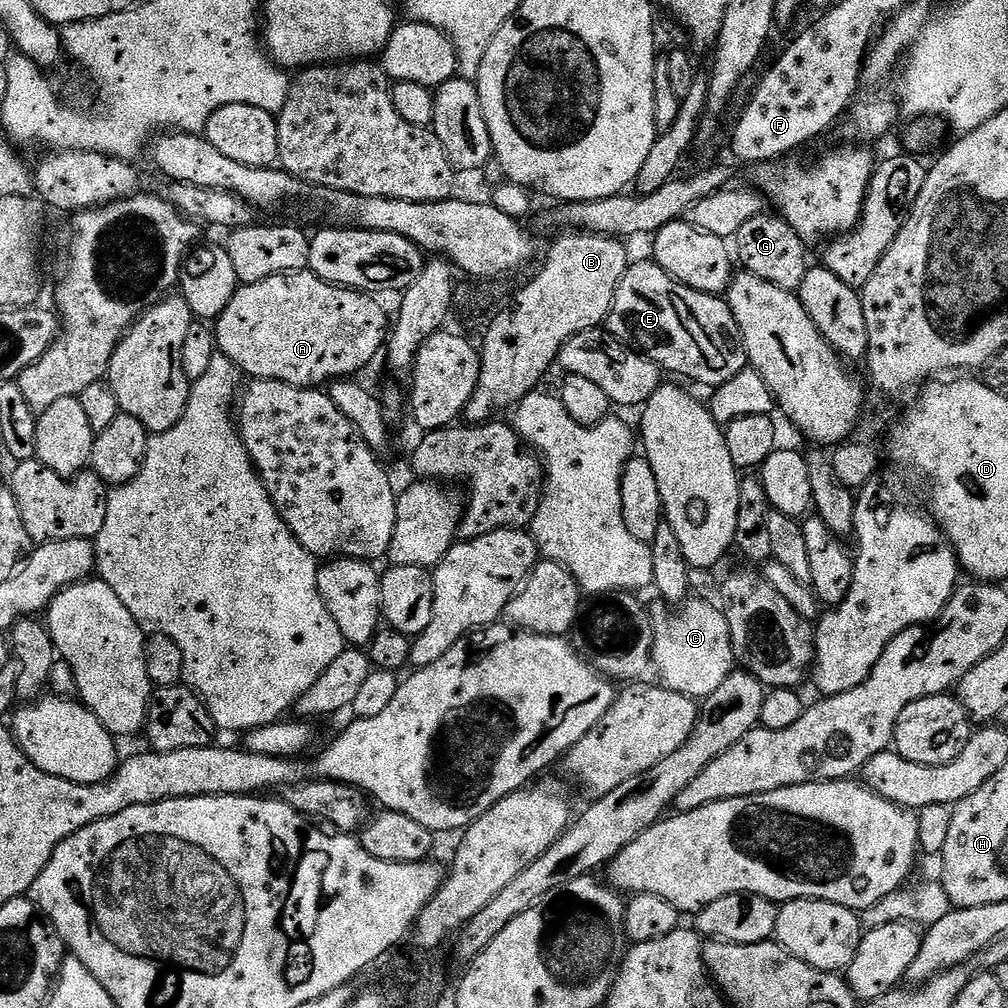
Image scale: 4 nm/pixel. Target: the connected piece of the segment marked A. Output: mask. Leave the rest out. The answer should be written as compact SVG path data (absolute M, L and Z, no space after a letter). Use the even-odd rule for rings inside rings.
M297 270L295 272L285 272L283 276L271 276L262 282L253 284L240 284L237 287L234 298L230 298L230 306L222 315L217 316L214 321L214 331L216 334L216 347L234 366L238 366L245 377L258 380L277 380L286 382L295 388L315 388L327 386L333 380L343 380L355 377L356 372L360 372L376 355L381 355L382 349L386 344L386 333L390 328L390 316L384 313L384 308L379 304L379 299L373 298L367 292L358 292L355 288L342 288L338 284L331 284L322 278L318 278L314 273L307 270Z

